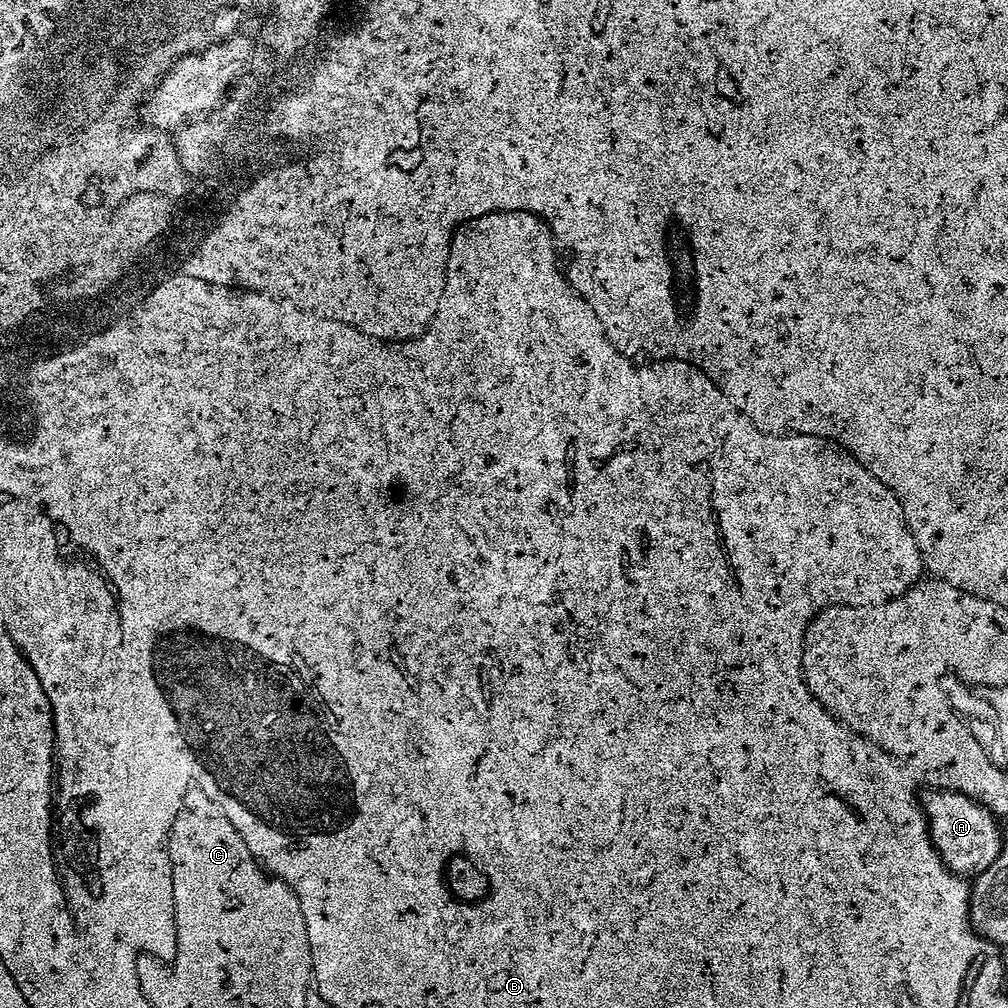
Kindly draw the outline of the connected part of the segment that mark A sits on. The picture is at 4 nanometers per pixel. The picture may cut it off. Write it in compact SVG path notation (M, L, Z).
M939 792L928 800L928 808L932 810L932 840L945 864L950 863L952 858L958 858L952 854L968 854L968 858L964 860L968 862L970 870L976 870L976 878L979 878L982 873L989 872L1000 855L1006 851L1004 836L1000 833L1001 821L978 801L958 792Z

